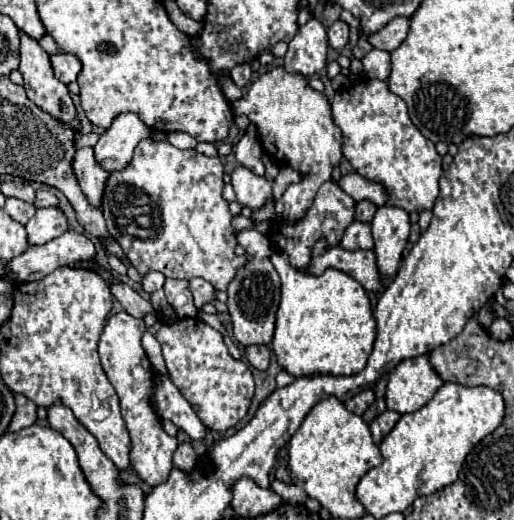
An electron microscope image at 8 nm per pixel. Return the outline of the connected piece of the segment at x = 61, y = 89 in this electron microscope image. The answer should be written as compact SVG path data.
M21 33L21 47L19 47L19 53L21 53L21 63L19 63L19 73L23 75L23 87L27 91L27 97L37 105L41 107L45 113L49 113L53 119L65 123L67 127L73 127L75 133L81 131L81 123L77 119L77 109L73 105L73 99L69 95L69 89L65 83L61 83L55 75L53 75L53 69L51 69L51 63L49 63L49 55L39 47L39 43Z

